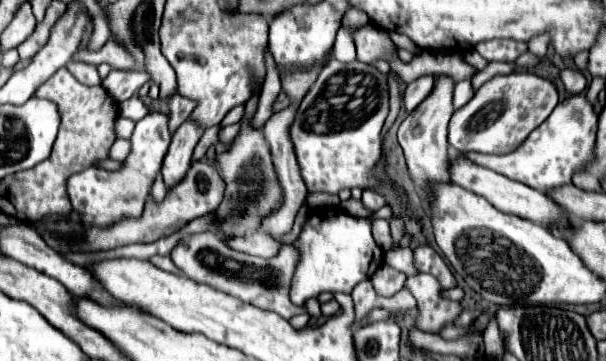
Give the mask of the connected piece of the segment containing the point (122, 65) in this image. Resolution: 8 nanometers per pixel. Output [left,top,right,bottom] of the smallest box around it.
[72,38,134,70]

